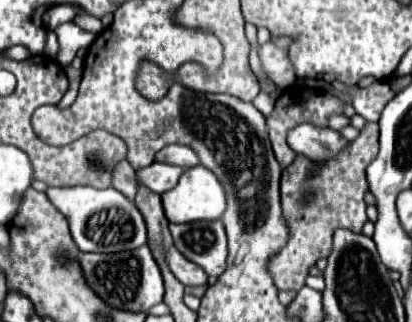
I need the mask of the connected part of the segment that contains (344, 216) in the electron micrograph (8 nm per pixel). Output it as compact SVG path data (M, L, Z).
M366 122L358 138L348 142L336 158L326 160L324 164L312 162L304 154L298 154L296 160L282 170L280 196L282 196L282 214L288 226L286 246L268 260L268 272L278 290L300 290L308 276L308 268L316 260L328 258L332 250L332 234L336 228L348 228L352 232L362 232L366 218L364 194L366 184L366 166L376 158L378 152L378 124Z

